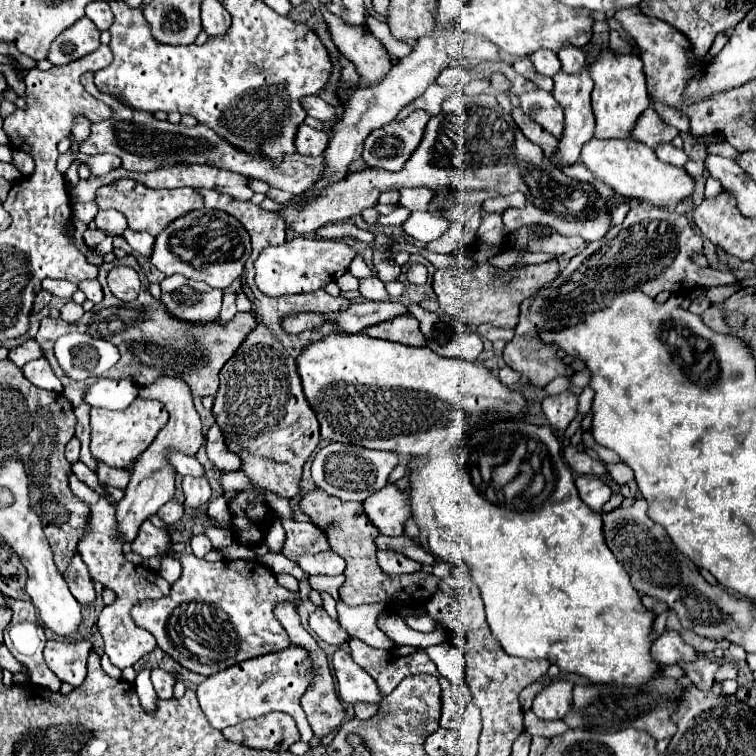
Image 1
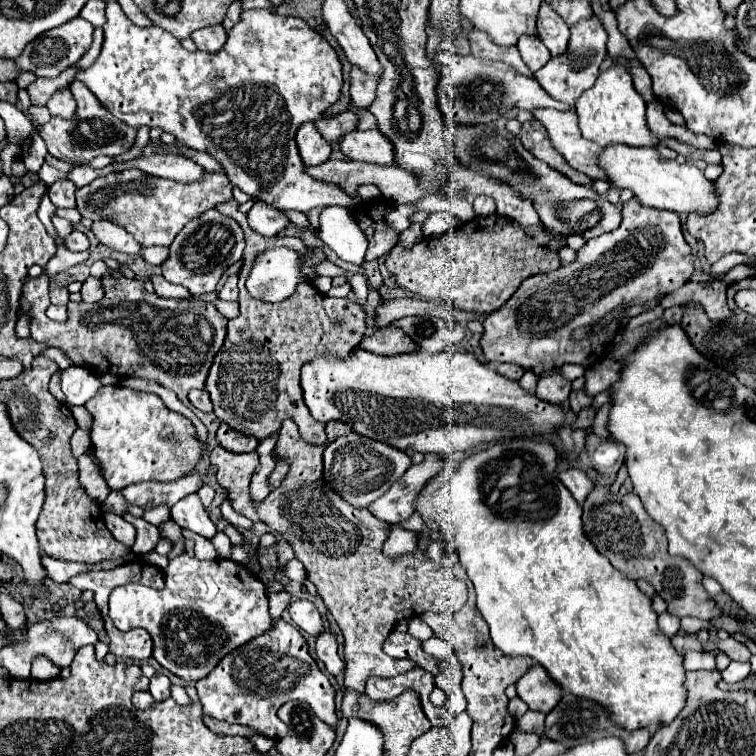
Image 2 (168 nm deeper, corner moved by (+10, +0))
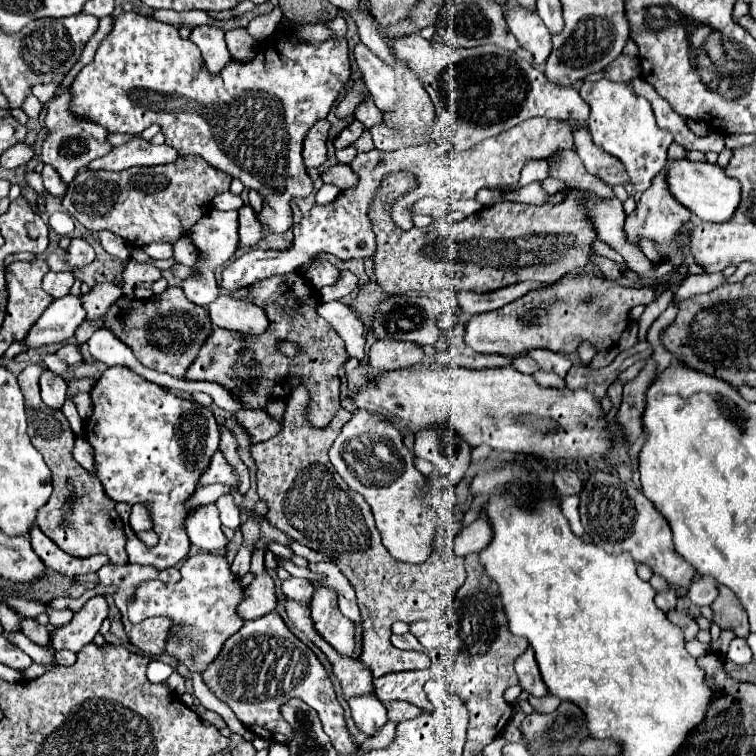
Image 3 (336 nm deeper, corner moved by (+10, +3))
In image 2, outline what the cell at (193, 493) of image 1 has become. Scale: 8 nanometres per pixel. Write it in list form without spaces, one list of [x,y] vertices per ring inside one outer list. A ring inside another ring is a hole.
[[[196,493],[186,495],[186,499],[180,499],[172,507],[172,521],[178,523],[182,529],[190,529],[192,533],[202,535],[206,539],[212,539],[216,535],[216,525],[204,511],[202,501]]]

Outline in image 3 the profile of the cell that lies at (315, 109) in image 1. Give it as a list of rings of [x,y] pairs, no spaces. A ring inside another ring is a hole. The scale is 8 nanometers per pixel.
[[[352,120],[352,124],[346,126],[346,128],[338,134],[338,138],[334,140],[334,146],[336,146],[336,148],[344,148],[344,146],[354,144],[354,142],[360,138],[362,130],[364,130],[364,124],[358,122],[358,120]]]

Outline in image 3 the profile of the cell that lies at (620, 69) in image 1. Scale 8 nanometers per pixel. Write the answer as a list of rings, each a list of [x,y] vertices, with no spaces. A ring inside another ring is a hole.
[[[606,78],[596,82],[586,80],[580,86],[580,96],[590,106],[588,130],[594,142],[608,154],[620,158],[626,166],[634,190],[644,192],[650,186],[652,178],[664,168],[666,150],[674,138],[670,136],[670,132],[658,128],[650,102],[646,102],[646,98],[640,98],[634,88],[630,88],[630,82],[612,82]]]

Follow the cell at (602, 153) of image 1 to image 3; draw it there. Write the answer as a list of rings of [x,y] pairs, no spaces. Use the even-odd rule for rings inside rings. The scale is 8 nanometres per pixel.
[[[674,160],[668,166],[666,186],[670,194],[682,202],[692,214],[696,214],[704,222],[724,222],[730,220],[736,206],[740,204],[740,186],[738,180],[726,176],[722,168],[708,162],[688,162],[688,160]]]

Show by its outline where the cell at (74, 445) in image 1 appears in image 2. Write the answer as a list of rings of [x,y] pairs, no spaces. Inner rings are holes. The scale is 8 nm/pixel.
[[[78,429],[74,435],[72,435],[72,455],[74,457],[80,457],[82,453],[86,453],[90,447],[90,435],[88,431],[84,429]]]

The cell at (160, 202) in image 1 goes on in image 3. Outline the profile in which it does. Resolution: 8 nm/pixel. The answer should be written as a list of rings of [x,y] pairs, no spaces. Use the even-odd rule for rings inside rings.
[[[182,156],[174,164],[128,168],[122,172],[80,172],[70,184],[62,206],[88,230],[110,230],[132,246],[174,242],[184,236],[210,208],[212,198],[230,188],[232,178],[202,160]]]

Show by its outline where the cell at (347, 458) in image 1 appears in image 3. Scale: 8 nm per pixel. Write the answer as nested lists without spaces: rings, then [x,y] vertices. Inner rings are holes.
[[[354,410],[350,422],[330,448],[330,462],[348,488],[364,496],[370,504],[382,544],[390,556],[410,564],[424,562],[430,554],[438,514],[422,500],[424,490],[420,488],[426,484],[426,478],[414,468],[414,454],[404,446],[400,432],[392,424],[386,424],[382,416],[374,416],[368,410]]]

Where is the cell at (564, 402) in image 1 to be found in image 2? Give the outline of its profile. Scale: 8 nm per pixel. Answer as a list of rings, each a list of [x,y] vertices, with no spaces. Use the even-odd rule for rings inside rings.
[[[560,373],[540,375],[538,387],[536,387],[536,395],[542,401],[554,403],[554,405],[562,405],[568,399],[570,391],[572,391],[572,383],[566,377],[562,377]]]

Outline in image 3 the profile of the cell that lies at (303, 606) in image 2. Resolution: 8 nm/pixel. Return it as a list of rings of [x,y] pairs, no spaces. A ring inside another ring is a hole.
[[[290,578],[290,580],[282,582],[282,592],[284,592],[290,600],[294,600],[294,602],[310,606],[314,586],[312,586],[310,580],[304,580],[304,578]]]

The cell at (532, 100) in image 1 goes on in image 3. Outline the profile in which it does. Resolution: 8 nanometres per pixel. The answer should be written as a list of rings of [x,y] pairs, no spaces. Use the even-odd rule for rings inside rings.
[[[574,126],[572,136],[574,136],[574,152],[580,156],[590,174],[598,176],[608,186],[628,182],[624,164],[616,156],[610,156],[602,152],[602,148],[598,148],[586,126]]]

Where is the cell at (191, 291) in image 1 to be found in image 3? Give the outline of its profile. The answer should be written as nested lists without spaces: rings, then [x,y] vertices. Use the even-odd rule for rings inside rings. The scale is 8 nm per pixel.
[[[128,260],[126,268],[122,272],[122,278],[124,278],[123,295],[133,300],[135,299],[133,292],[134,284],[138,284],[138,282],[156,282],[156,280],[162,278],[162,272],[156,266],[136,264],[136,262]]]

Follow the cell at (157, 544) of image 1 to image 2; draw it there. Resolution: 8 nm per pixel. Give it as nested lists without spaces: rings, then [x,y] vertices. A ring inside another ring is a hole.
[[[124,513],[122,517],[136,527],[136,543],[134,543],[132,551],[134,551],[136,555],[152,551],[152,549],[156,547],[158,539],[160,539],[158,527],[152,525],[152,523],[148,523],[148,521],[144,521],[142,517],[134,517],[134,515],[130,515],[130,513]]]

